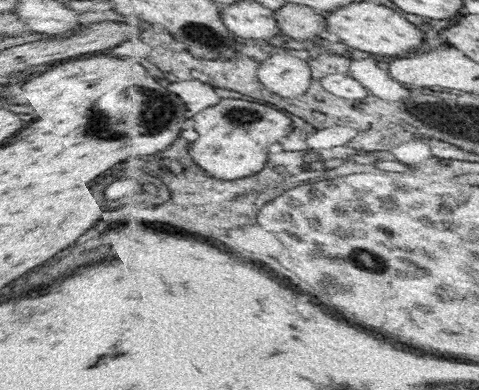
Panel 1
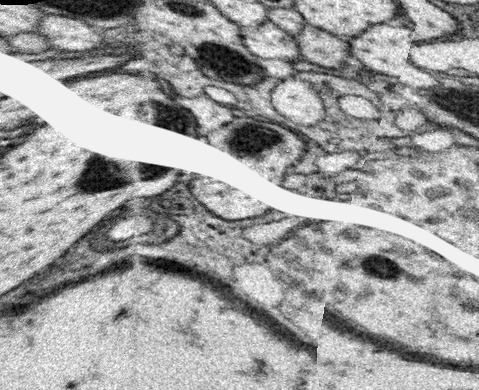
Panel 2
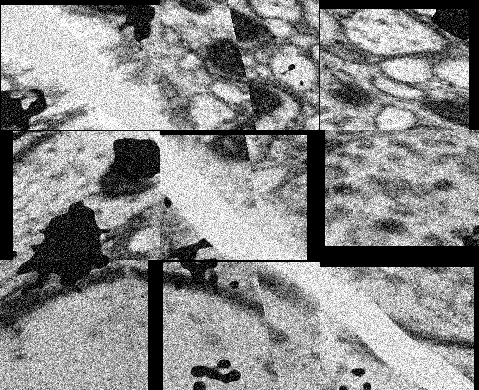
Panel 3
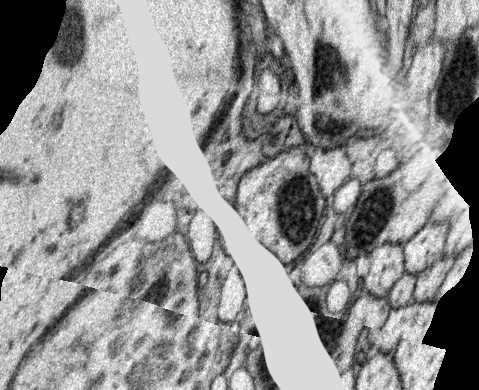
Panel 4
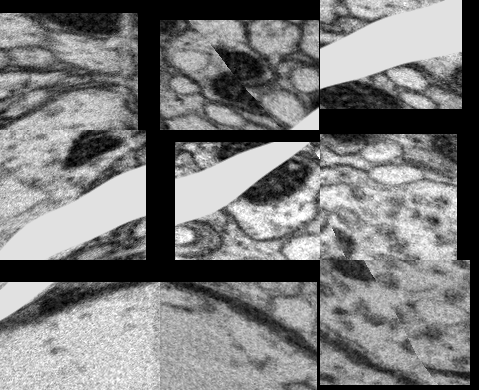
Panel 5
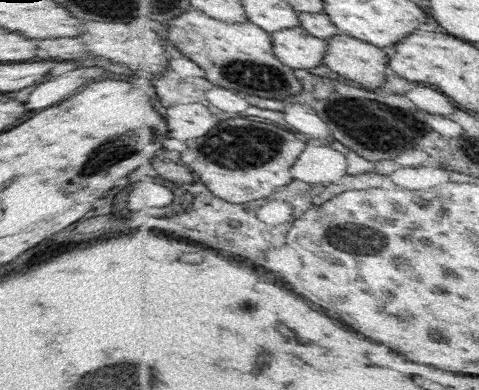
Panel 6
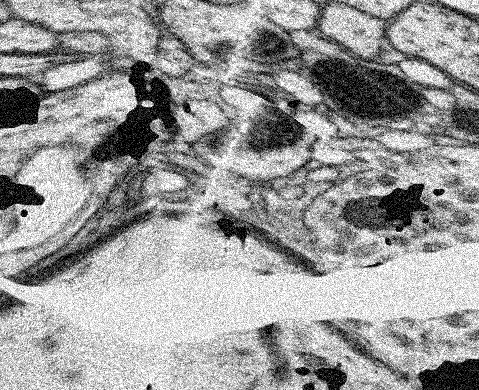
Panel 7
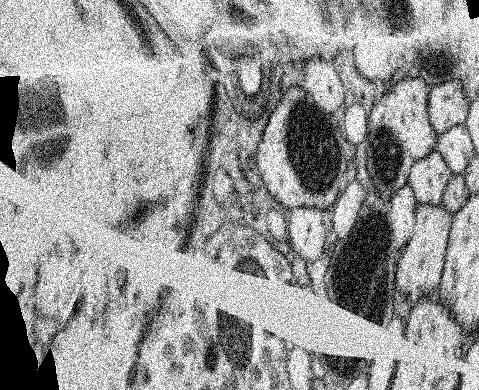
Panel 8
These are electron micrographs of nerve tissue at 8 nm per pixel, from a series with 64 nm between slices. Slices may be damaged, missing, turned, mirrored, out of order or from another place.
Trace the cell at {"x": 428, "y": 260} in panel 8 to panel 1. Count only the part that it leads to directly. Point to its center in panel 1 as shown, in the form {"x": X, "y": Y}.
{"x": 301, "y": 22}

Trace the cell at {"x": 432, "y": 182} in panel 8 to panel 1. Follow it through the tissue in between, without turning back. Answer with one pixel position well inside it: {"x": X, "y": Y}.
{"x": 251, "y": 20}

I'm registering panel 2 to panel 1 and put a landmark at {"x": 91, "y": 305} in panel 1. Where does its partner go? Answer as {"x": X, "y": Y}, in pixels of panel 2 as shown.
{"x": 71, "y": 324}

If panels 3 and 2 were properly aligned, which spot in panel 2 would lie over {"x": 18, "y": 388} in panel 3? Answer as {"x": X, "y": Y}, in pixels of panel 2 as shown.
{"x": 30, "y": 374}

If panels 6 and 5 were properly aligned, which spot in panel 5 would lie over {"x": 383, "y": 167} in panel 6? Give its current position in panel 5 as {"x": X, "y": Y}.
{"x": 355, "y": 163}

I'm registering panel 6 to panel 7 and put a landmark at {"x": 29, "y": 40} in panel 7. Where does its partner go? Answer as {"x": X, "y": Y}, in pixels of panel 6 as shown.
{"x": 16, "y": 49}

